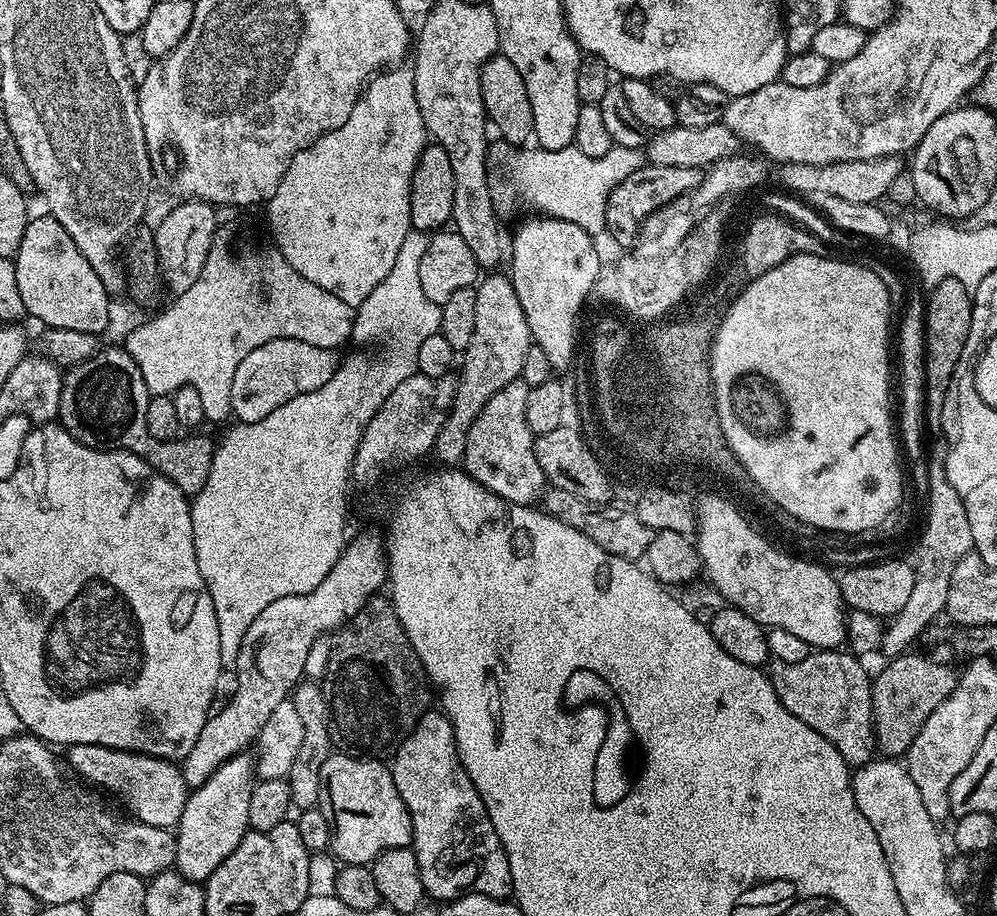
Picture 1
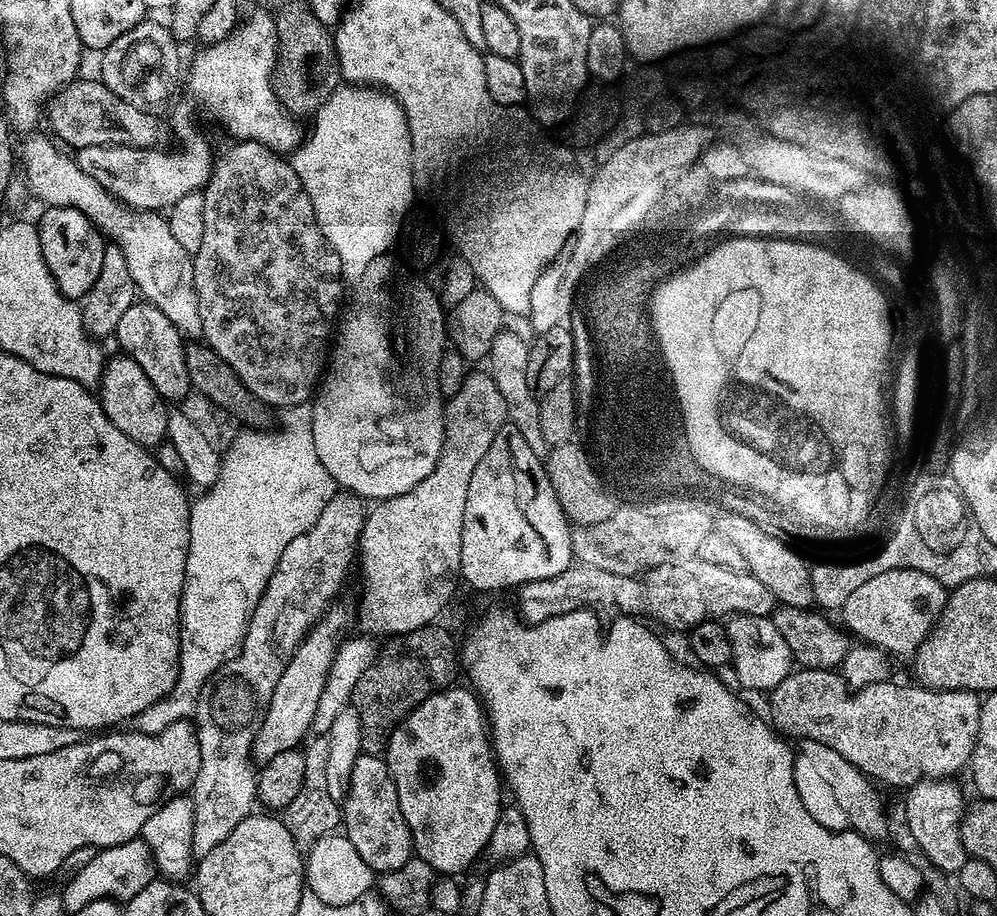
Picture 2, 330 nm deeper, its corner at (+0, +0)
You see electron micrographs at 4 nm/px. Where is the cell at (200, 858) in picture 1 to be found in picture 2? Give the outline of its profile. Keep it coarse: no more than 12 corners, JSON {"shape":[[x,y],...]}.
{"shape":[[329,607],[282,670],[252,743],[300,748],[354,616]]}

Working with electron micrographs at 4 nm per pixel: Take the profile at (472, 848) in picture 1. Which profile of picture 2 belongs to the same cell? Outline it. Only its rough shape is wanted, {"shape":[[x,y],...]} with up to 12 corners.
{"shape":[[449,686],[392,731],[415,855],[481,859],[502,776],[477,693]]}

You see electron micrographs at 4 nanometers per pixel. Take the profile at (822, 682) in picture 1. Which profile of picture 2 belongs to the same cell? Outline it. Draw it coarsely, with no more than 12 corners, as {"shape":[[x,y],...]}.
{"shape":[[793,670],[767,693],[779,735],[881,785],[955,777],[981,697]]}

